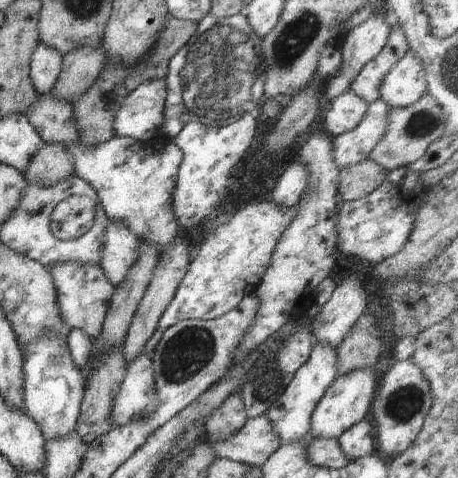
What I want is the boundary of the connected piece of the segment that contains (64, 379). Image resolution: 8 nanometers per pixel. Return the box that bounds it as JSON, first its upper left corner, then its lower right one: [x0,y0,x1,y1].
[23,333,86,439]

